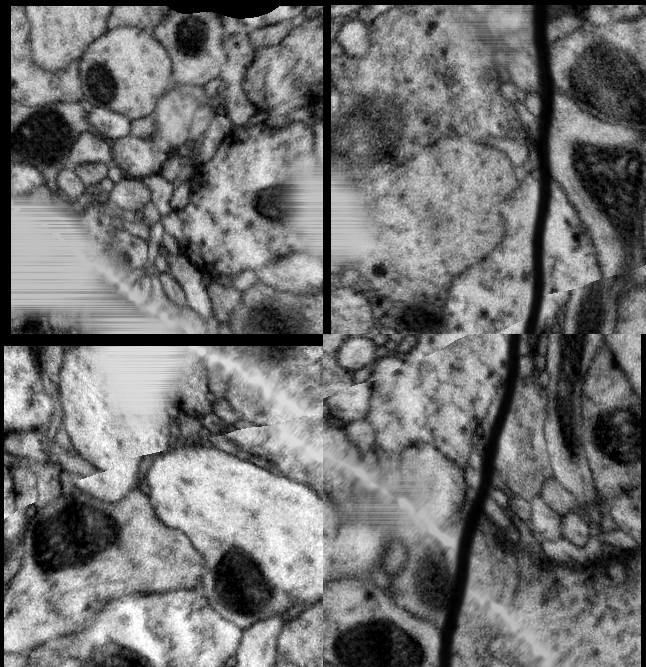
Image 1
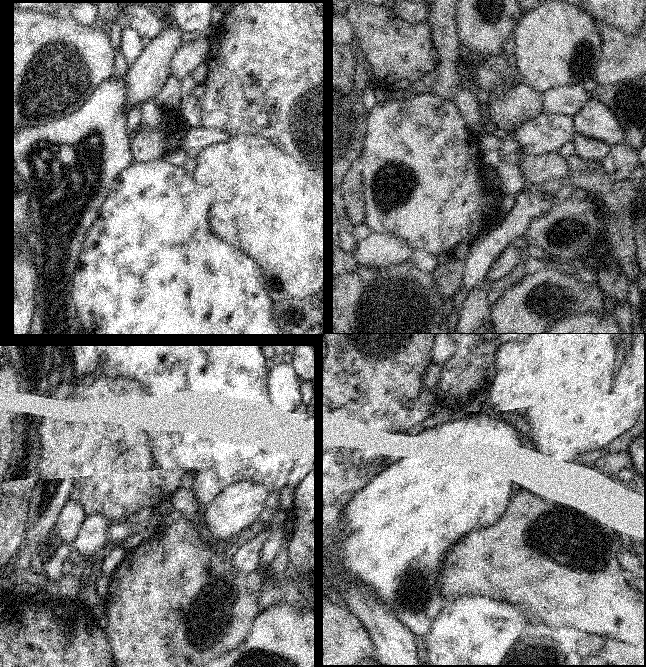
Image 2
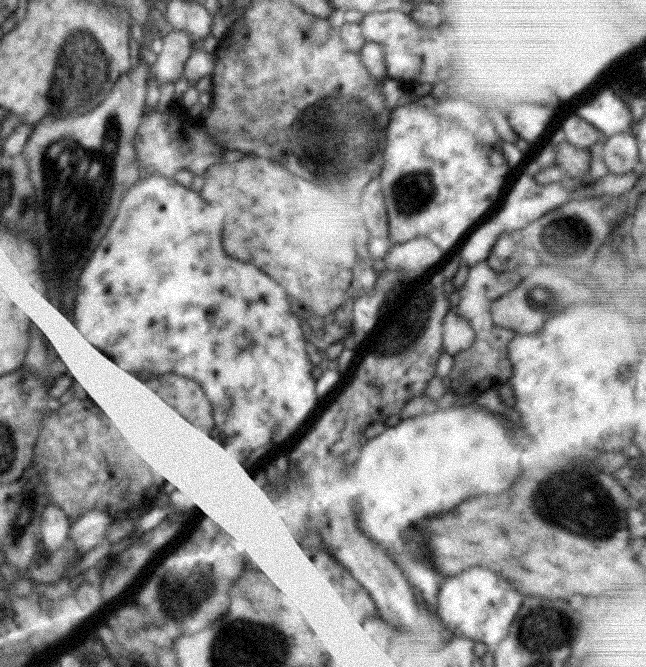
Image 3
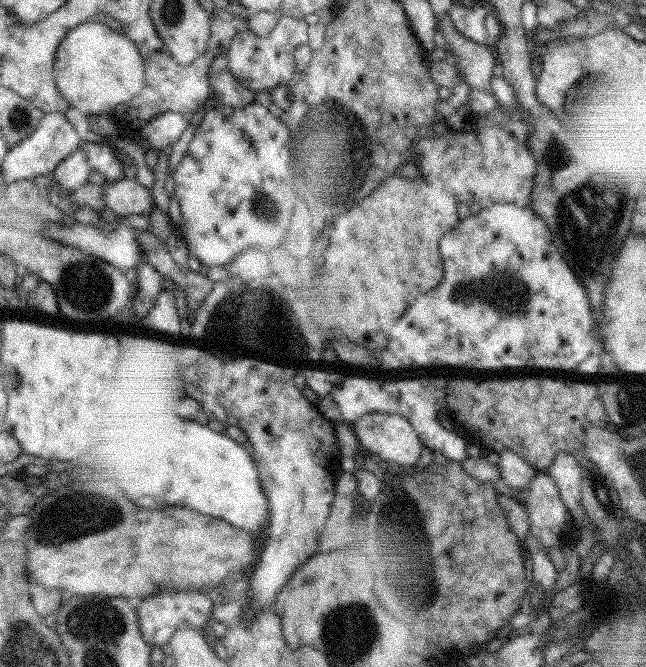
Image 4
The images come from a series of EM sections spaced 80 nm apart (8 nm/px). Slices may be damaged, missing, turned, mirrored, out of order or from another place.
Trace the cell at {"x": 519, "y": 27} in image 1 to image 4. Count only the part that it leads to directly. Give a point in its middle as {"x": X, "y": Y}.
{"x": 470, "y": 23}

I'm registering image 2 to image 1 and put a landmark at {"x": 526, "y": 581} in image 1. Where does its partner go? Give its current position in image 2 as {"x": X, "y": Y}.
{"x": 98, "y": 608}

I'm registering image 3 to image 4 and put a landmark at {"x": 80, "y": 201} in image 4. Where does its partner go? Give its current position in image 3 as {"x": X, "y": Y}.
{"x": 568, "y": 159}

